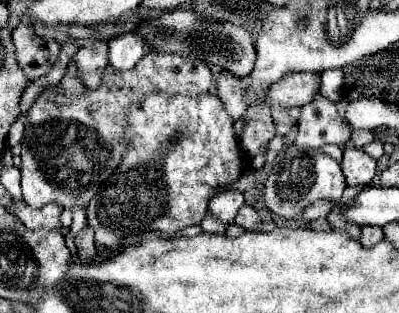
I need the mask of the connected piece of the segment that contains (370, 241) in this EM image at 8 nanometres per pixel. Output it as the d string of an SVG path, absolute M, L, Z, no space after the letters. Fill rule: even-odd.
M363 225L361 227L361 245L363 247L373 247L383 239L383 229L381 227L371 227L371 225Z

